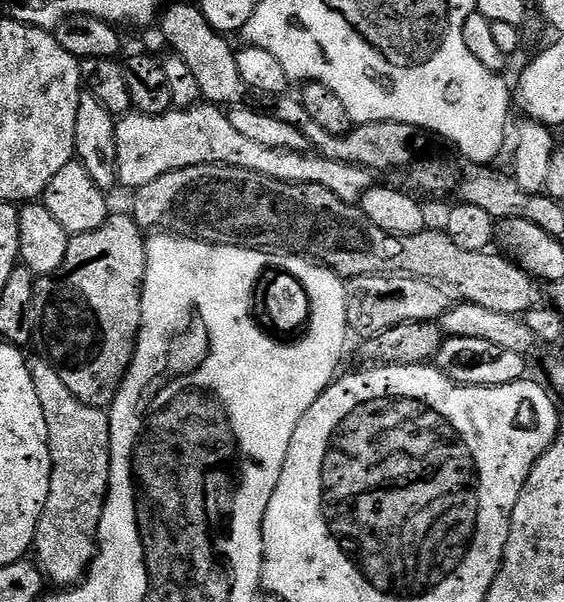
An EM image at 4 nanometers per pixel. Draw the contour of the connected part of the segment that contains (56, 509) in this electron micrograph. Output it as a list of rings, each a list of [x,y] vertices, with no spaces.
[[[43,358],[35,359],[28,360],[28,369],[30,378],[34,378],[34,391],[38,394],[38,402],[42,402],[42,414],[46,414],[52,473],[50,494],[46,498],[36,527],[34,556],[36,552],[35,559],[51,583],[53,580],[56,586],[72,586],[84,579],[86,569],[96,555],[98,547],[98,533],[104,513],[104,503],[108,501],[110,482],[110,422],[105,409],[86,406],[86,402],[74,398],[74,394],[66,390],[66,382],[58,378],[58,370],[54,370],[50,361]]]

